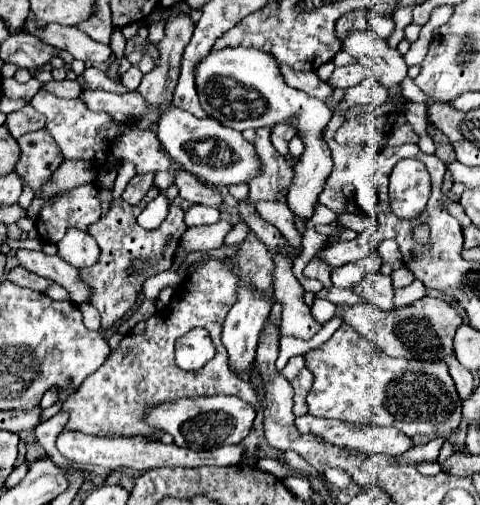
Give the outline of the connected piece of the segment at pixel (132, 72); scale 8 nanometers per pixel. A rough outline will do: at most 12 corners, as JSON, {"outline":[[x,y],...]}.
{"outline":[[131,67],[121,83],[133,91],[139,87],[143,73]]}

